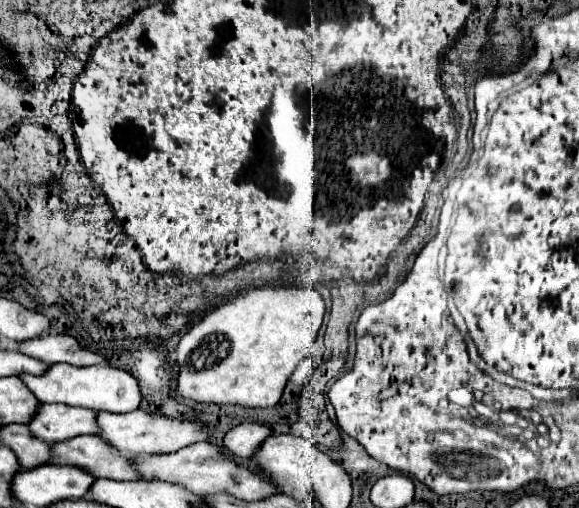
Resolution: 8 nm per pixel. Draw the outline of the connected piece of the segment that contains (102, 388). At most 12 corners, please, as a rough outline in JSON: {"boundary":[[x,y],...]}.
{"boundary":[[109,365],[19,375],[41,403],[129,413],[137,379]]}

